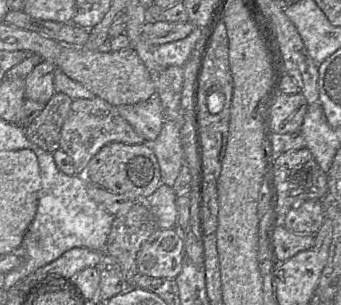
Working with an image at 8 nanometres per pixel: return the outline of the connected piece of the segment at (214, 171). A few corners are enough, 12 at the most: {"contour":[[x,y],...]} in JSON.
{"contour":[[219,17],[198,93],[204,181],[217,182],[233,78]]}

